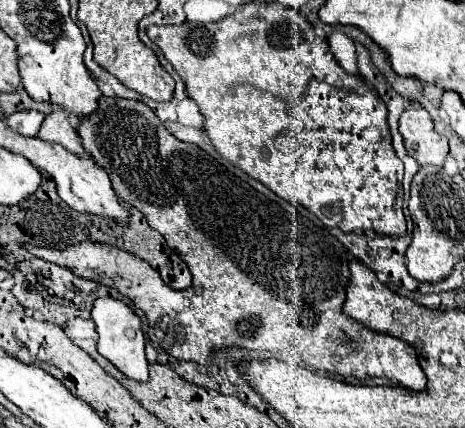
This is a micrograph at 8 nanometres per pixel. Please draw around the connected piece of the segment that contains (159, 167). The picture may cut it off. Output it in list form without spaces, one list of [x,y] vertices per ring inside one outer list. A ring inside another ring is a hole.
[[[101,98],[99,110],[79,124],[79,136],[83,148],[109,174],[115,194],[135,206],[149,226],[161,232],[167,244],[185,260],[193,274],[193,284],[184,290],[174,290],[142,259],[101,242],[79,242],[65,250],[39,246],[25,246],[25,250],[37,258],[69,268],[81,278],[119,290],[145,312],[149,320],[149,338],[163,352],[177,360],[207,364],[213,348],[241,346],[247,350],[293,354],[313,370],[325,370],[343,378],[385,376],[405,388],[425,388],[427,378],[411,344],[389,334],[373,332],[343,312],[351,278],[349,252],[307,208],[279,198],[261,182],[233,164],[209,156],[199,146],[179,142],[143,102]]]

